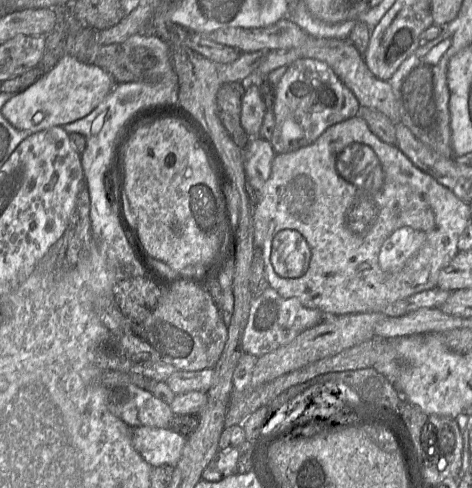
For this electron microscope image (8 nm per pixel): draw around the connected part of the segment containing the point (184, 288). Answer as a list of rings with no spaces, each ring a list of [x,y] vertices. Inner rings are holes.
[[[178,279],[171,283],[167,288],[162,289],[162,293],[158,299],[158,302],[151,311],[150,315],[142,323],[132,323],[132,327],[134,332],[139,337],[147,341],[160,354],[160,357],[164,362],[173,365],[177,370],[199,371],[207,368],[214,368],[220,360],[227,342],[227,327],[224,324],[221,313],[210,293],[202,286],[184,279]]]

